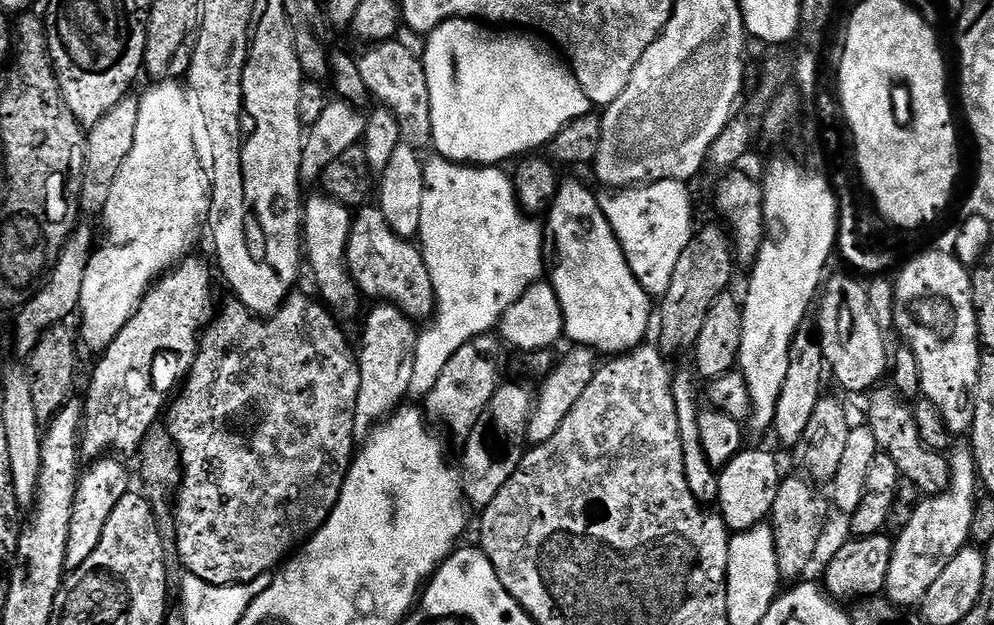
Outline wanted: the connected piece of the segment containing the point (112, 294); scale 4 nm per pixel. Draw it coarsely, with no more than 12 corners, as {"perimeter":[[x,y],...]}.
{"perimeter":[[176,80],[140,96],[88,258],[99,354],[193,251],[212,178]]}

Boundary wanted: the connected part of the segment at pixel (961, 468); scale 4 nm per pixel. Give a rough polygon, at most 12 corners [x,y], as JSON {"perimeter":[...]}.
{"perimeter":[[971,447],[948,491],[921,499],[895,537],[884,587],[919,605],[969,543],[978,499]]}

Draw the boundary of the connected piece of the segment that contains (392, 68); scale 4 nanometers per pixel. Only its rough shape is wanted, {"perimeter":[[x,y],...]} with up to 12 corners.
{"perimeter":[[396,38],[358,56],[371,99],[403,143],[432,143],[423,59]]}

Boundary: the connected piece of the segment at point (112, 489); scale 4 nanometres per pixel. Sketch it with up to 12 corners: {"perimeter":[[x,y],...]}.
{"perimeter":[[123,459],[93,460],[76,482],[65,569],[102,542],[130,491]]}

